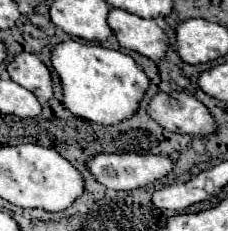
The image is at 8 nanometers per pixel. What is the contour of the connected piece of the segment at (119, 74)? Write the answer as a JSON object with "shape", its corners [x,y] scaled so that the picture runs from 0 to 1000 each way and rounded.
{"shape":[[[294,169],[241,195],[224,221],[224,273],[268,342],[276,455],[320,498],[399,532],[504,541],[575,506],[601,481],[610,437],[627,429],[654,368],[645,325],[592,281],[566,238],[338,169]]]}

